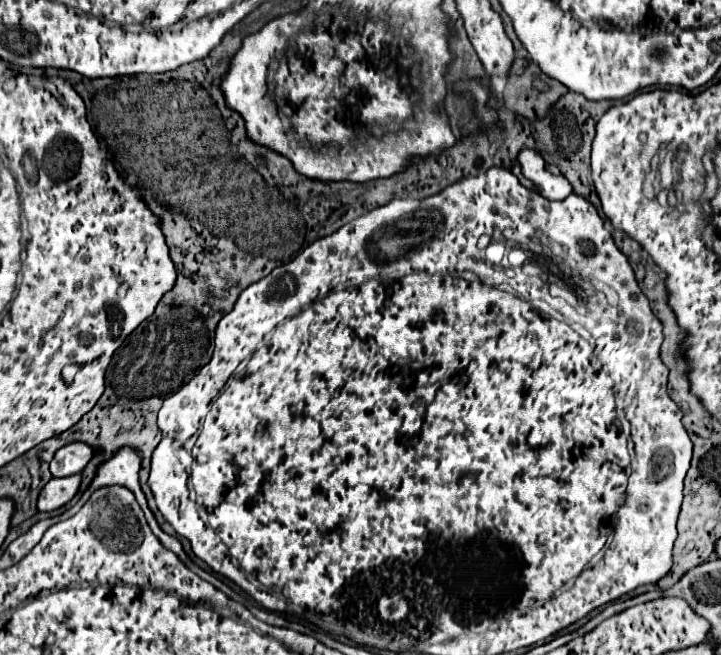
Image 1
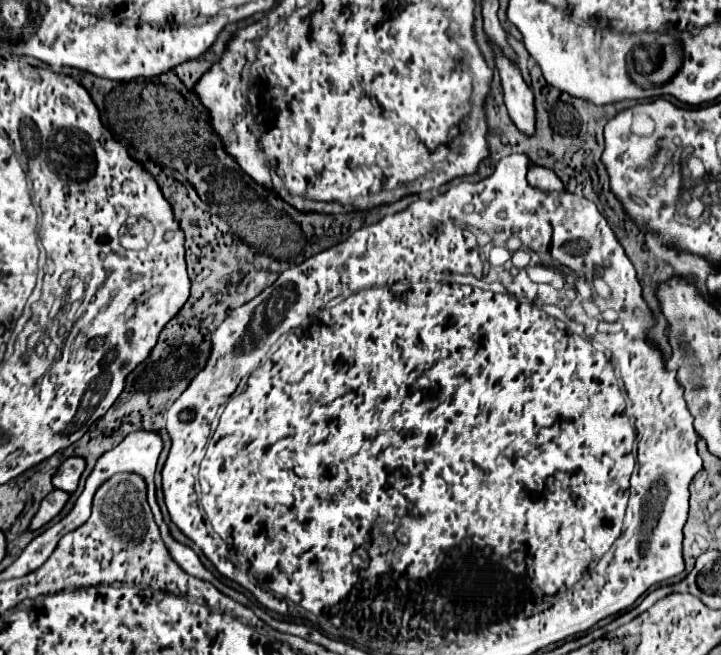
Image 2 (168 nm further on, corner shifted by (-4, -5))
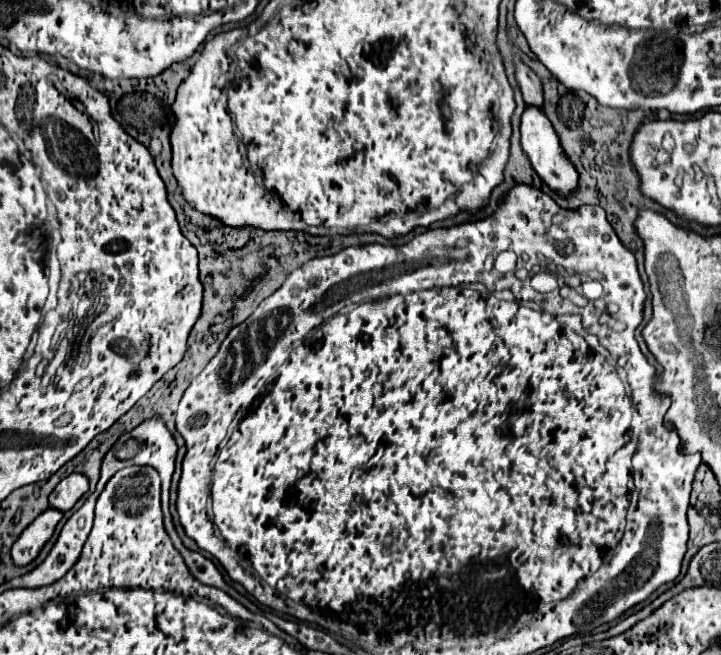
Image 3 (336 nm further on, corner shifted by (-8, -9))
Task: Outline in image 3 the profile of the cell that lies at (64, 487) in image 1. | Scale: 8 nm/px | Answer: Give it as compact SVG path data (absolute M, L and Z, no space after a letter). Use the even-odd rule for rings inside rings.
M48 508L22 532L20 538L12 546L14 564L18 564L18 566L30 564L38 556L38 552L46 544L46 540L52 536L60 518L62 518L60 510Z

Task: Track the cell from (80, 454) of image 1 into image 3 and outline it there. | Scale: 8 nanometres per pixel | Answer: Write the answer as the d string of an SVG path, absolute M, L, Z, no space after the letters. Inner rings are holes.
M72 472L58 482L54 492L50 494L50 506L62 512L68 512L88 490L88 478L84 474Z

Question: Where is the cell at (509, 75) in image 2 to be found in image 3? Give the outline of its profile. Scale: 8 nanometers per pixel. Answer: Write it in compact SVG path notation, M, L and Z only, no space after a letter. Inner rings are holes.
M526 106L526 110L522 112L522 118L520 118L520 142L522 142L522 148L524 148L526 156L532 162L534 172L552 190L556 190L558 194L568 196L576 188L576 184L578 184L578 172L572 168L572 164L568 164L568 158L564 156L564 152L560 152L560 140L558 140L556 132L554 132L550 120L546 118L546 114L540 108Z

